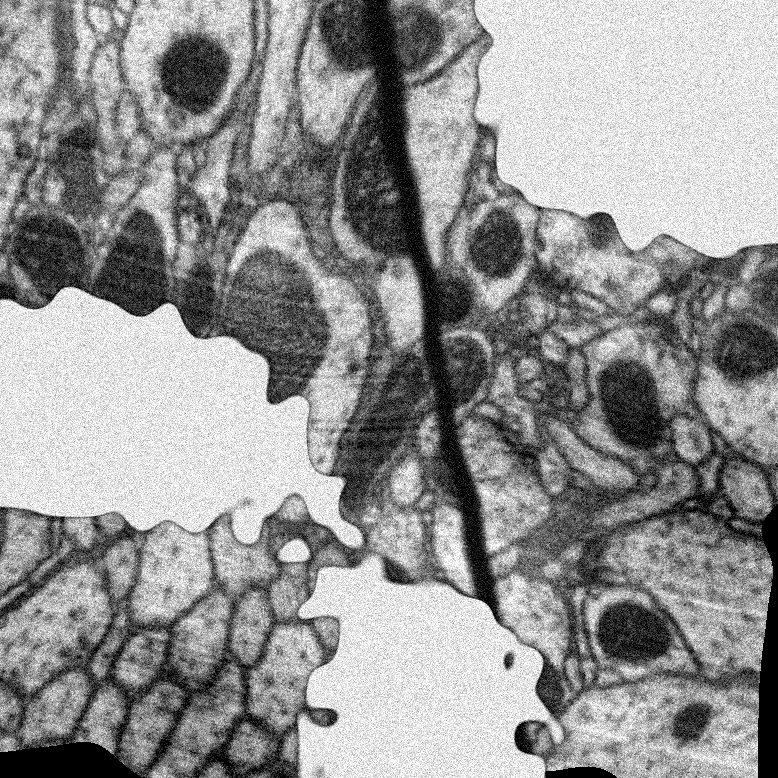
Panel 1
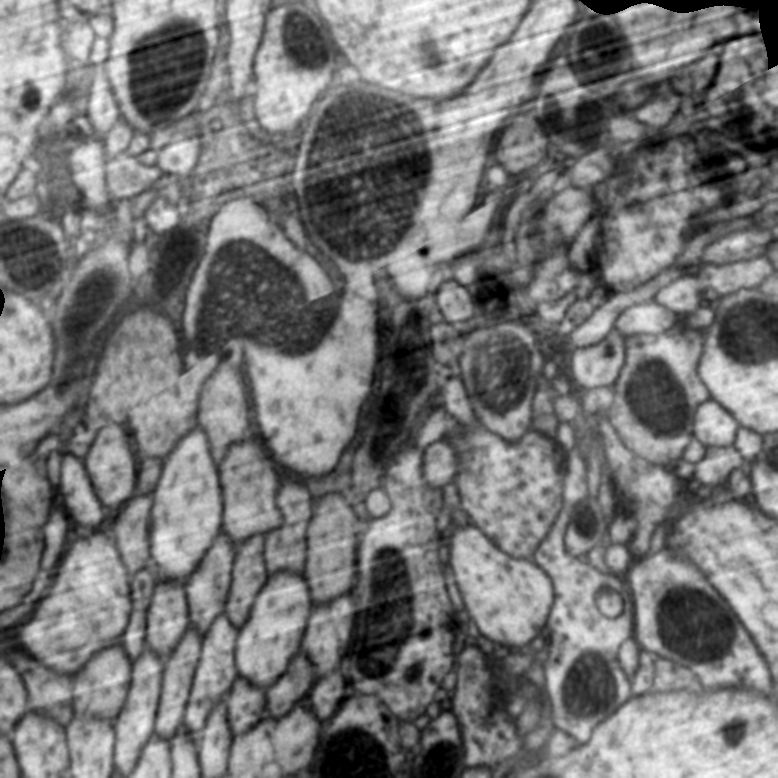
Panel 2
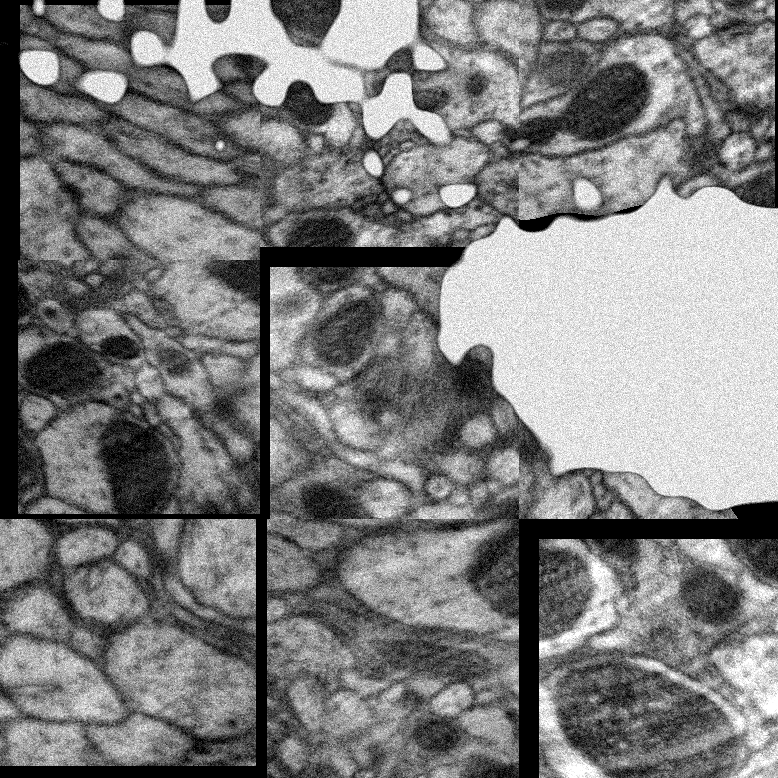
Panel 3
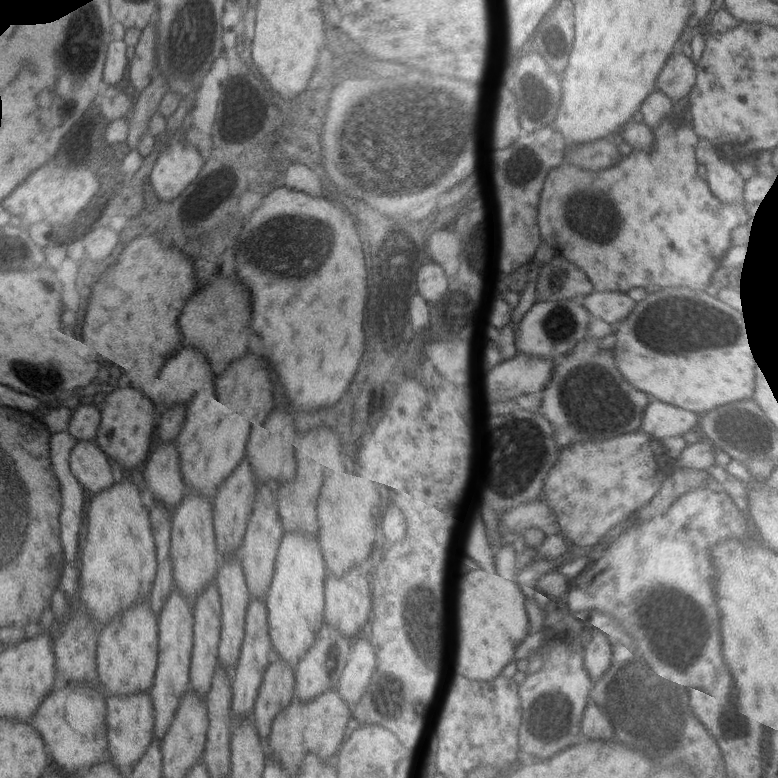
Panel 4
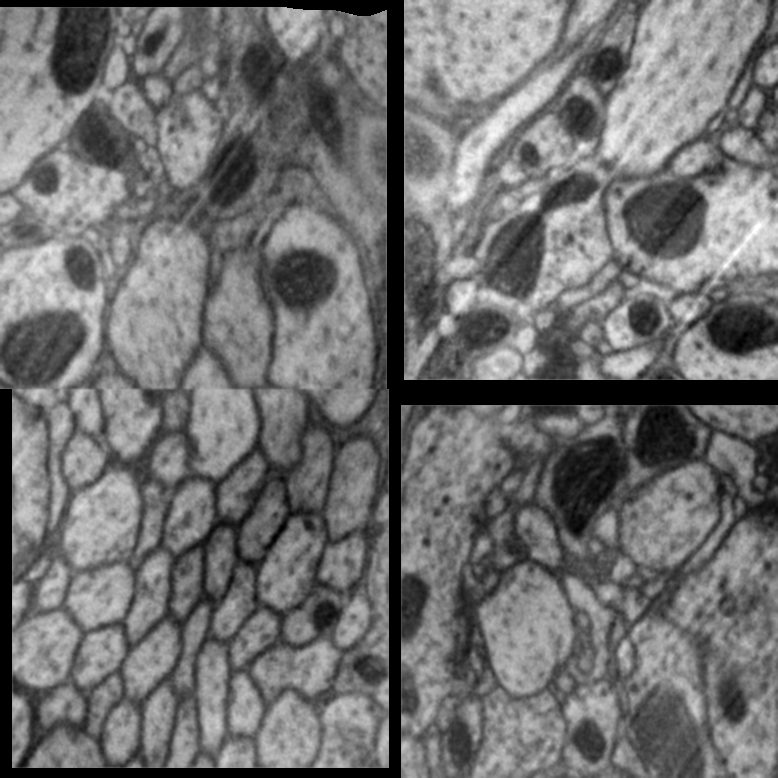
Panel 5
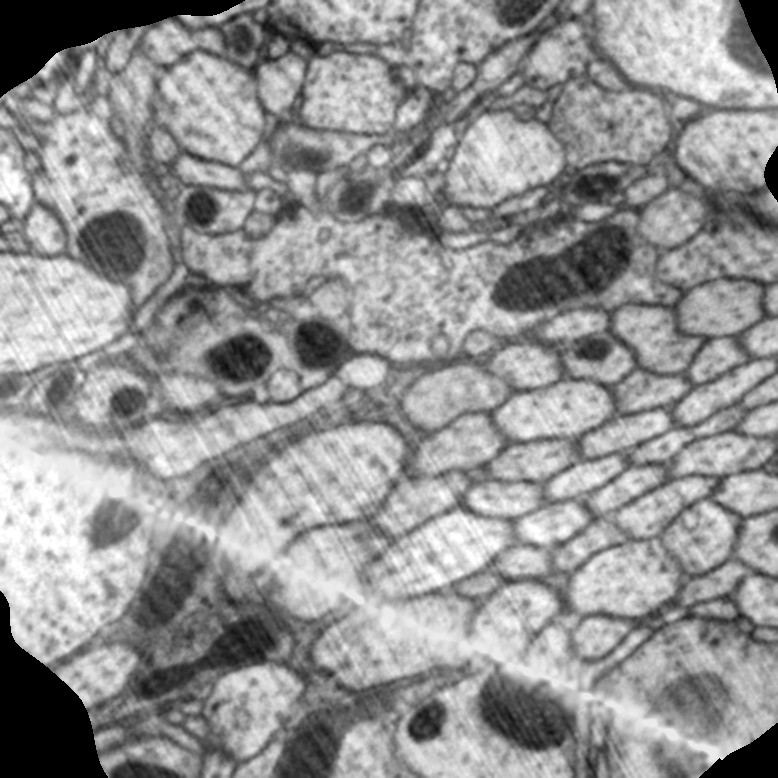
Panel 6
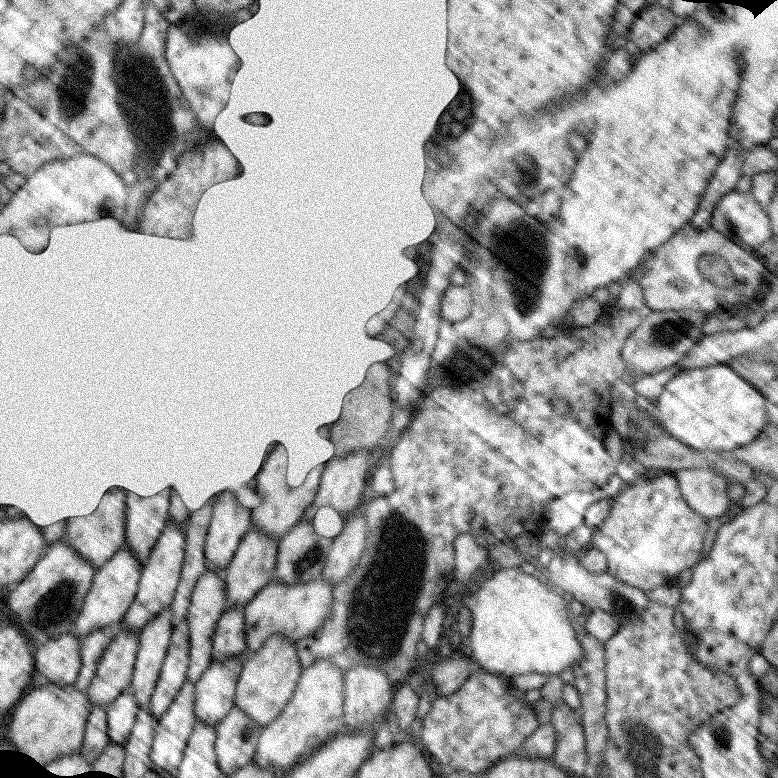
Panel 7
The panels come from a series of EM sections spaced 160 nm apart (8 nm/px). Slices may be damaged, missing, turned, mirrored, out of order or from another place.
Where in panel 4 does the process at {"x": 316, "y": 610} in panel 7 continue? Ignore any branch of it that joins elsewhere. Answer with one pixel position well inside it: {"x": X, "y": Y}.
{"x": 320, "y": 728}

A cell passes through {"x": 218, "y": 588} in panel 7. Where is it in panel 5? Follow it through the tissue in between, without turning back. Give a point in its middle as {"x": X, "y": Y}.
{"x": 211, "y": 682}

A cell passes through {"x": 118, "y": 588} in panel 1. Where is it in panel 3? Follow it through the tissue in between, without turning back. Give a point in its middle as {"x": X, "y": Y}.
{"x": 31, "y": 610}

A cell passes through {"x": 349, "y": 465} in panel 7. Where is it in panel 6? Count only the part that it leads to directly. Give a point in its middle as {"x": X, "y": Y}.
{"x": 527, "y": 365}

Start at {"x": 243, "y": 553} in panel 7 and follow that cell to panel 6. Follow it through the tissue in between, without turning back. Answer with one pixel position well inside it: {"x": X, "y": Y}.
{"x": 642, "y": 388}

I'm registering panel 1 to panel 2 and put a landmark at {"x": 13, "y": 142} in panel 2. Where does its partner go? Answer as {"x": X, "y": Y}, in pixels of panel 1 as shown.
{"x": 36, "y": 124}

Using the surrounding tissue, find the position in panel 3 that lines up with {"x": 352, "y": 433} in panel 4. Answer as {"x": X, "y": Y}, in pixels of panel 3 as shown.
{"x": 335, "y": 616}

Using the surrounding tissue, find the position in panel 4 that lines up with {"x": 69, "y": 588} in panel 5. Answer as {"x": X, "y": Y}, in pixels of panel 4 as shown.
{"x": 100, "y": 614}

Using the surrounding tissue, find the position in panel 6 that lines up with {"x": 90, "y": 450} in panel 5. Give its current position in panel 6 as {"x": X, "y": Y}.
{"x": 599, "y": 625}

